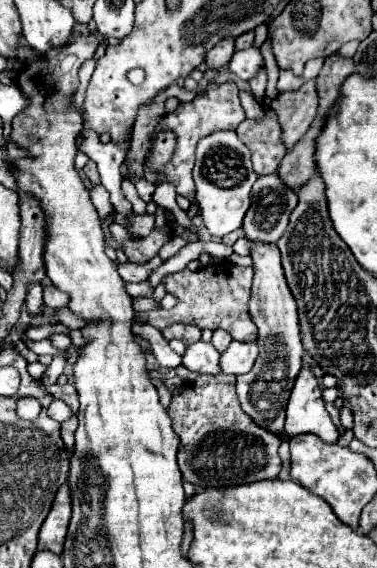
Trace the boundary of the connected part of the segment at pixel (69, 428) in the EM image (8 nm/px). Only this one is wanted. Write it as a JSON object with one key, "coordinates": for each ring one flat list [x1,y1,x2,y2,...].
{"coordinates":[[75,416,61,424,61,438,71,452,73,452,73,446,75,446,75,428,77,428,77,418]]}

